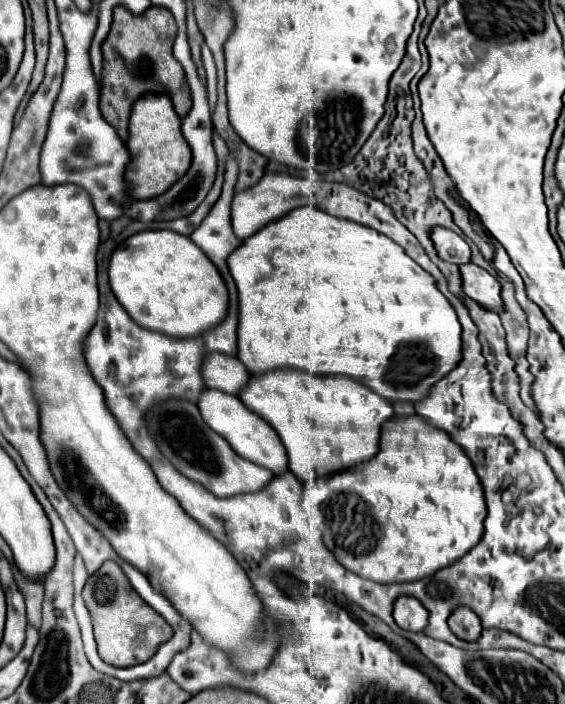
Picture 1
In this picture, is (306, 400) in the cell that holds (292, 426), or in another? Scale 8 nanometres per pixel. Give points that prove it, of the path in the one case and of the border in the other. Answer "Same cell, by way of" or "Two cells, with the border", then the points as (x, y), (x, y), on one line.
Same cell, by way of (297, 412)

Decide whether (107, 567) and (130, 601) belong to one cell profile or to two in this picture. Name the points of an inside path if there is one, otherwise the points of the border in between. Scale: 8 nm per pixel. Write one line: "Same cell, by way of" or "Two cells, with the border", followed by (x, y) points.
Same cell, by way of (120, 583)

